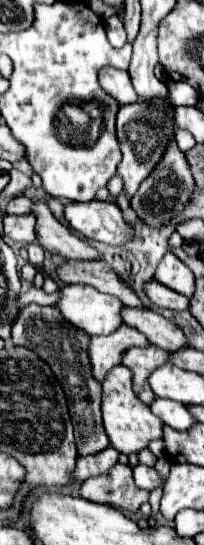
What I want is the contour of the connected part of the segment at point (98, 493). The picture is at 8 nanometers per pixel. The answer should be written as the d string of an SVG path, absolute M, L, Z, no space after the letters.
M117 464L107 474L85 480L81 484L81 496L123 512L137 512L139 506L149 500L149 492L135 486L133 470L127 464Z

